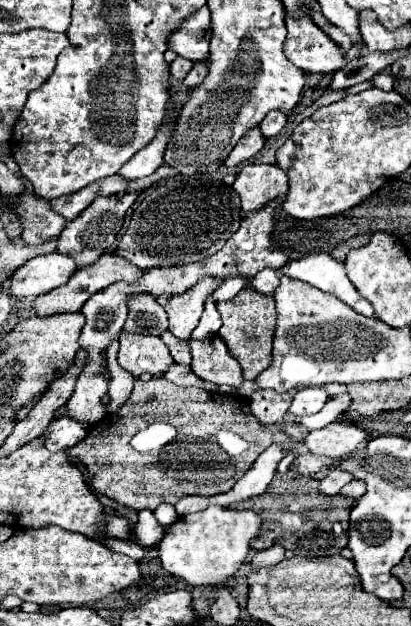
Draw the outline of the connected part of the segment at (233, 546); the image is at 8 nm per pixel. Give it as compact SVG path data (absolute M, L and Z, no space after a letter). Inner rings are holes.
M210 506L204 512L196 512L184 518L178 518L158 544L158 558L166 572L176 578L186 580L192 586L226 586L228 578L240 568L250 550L250 540L258 536L262 520L252 510L230 510L220 506Z

